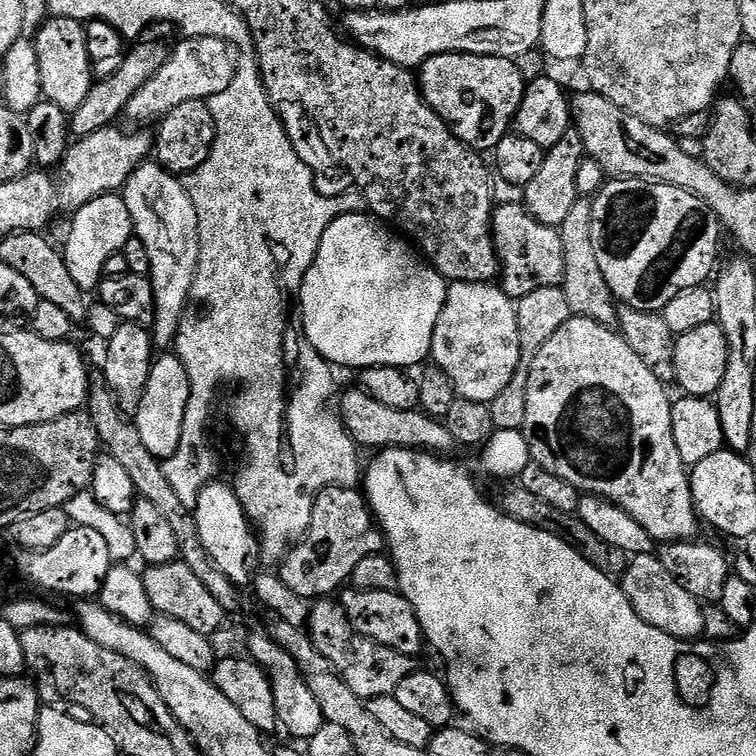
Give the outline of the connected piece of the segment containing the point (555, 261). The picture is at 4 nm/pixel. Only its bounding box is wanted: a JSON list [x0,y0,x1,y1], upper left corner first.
[491,204,566,300]

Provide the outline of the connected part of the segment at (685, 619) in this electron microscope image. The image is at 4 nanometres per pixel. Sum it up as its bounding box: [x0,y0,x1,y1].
[622,555,704,641]

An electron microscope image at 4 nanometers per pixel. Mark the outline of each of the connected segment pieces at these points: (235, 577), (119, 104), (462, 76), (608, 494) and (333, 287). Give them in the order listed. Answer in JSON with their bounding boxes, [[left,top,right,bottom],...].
[[194,483,261,586],[70,43,169,138],[418,52,526,154],[522,315,702,545],[300,211,449,370]]

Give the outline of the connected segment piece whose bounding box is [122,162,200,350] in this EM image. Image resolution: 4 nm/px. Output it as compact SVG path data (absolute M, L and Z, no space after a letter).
M145 162L136 169L124 183L122 197L130 210L135 239L140 240L142 246L146 246L146 254L150 254L147 277L152 281L156 299L156 319L150 328L152 343L157 349L168 350L185 323L188 300L193 299L192 287L200 261L198 210L194 210L185 181L155 162Z

